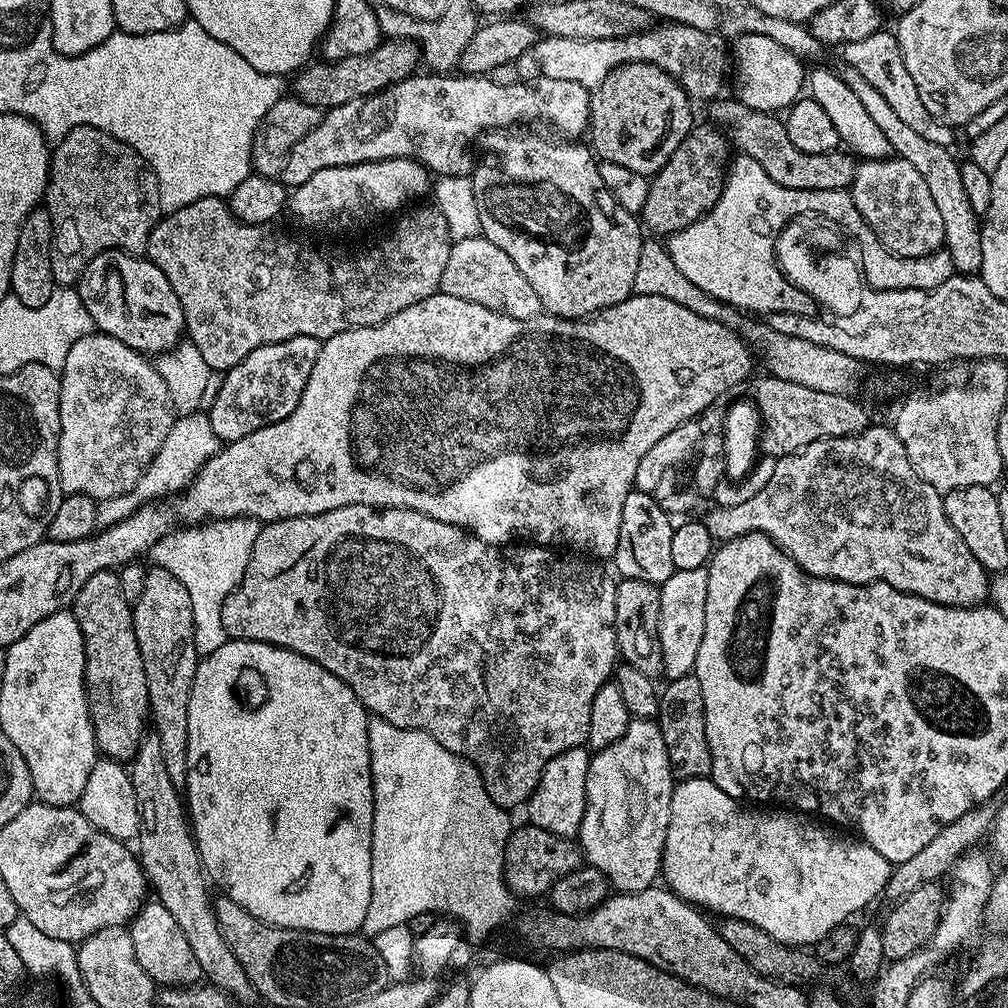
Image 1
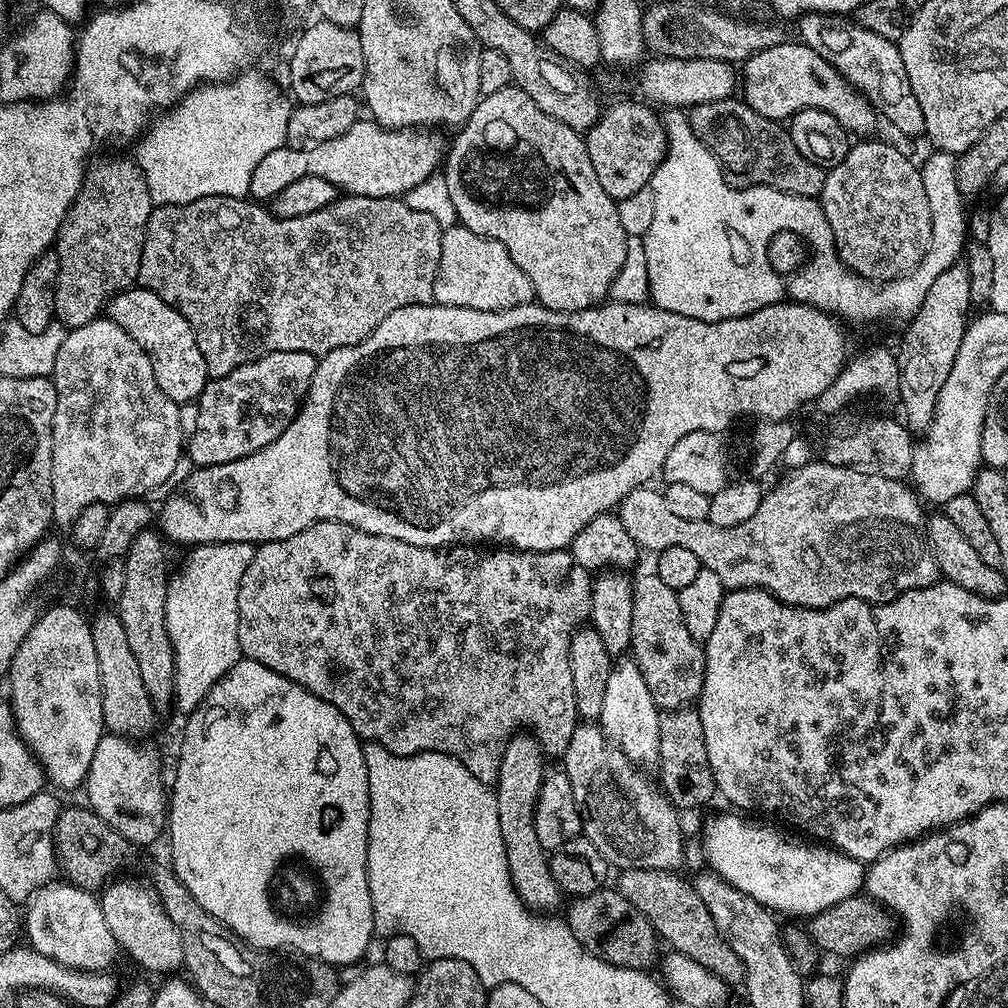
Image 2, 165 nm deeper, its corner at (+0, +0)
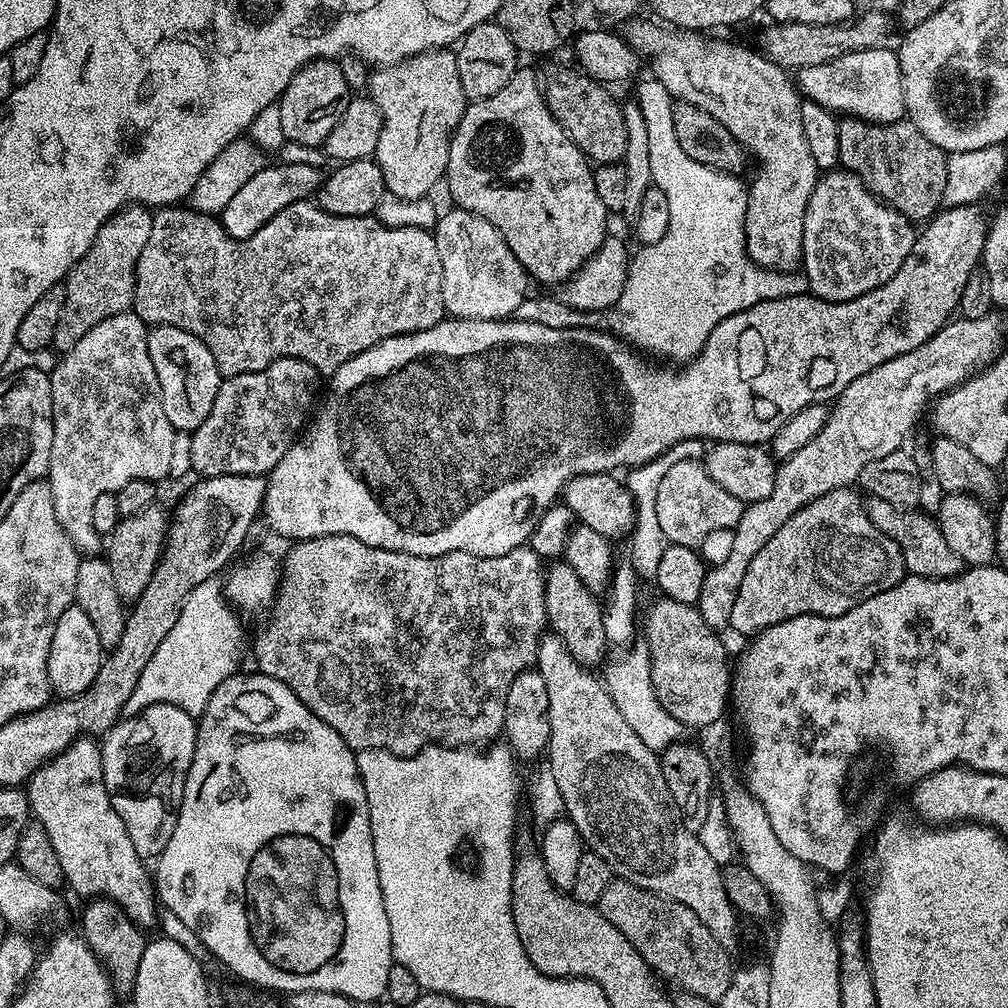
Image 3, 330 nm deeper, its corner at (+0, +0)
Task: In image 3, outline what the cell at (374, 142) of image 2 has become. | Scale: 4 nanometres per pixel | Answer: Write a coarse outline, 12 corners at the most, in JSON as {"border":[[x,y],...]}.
{"border":[[269,163],[219,213],[245,240],[278,210],[315,197],[312,164]]}

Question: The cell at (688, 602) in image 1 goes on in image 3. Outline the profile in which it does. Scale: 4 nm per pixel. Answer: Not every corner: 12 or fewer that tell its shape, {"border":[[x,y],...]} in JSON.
{"border":[[954,318],[868,370],[751,501],[699,610],[727,629],[758,550],[802,506],[905,447],[933,400],[1005,351]]}

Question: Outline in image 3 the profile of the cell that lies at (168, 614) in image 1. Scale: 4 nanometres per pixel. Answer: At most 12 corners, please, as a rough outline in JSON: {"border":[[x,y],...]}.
{"border":[[159,503],[123,517],[106,538],[118,594],[135,602],[164,551]]}

